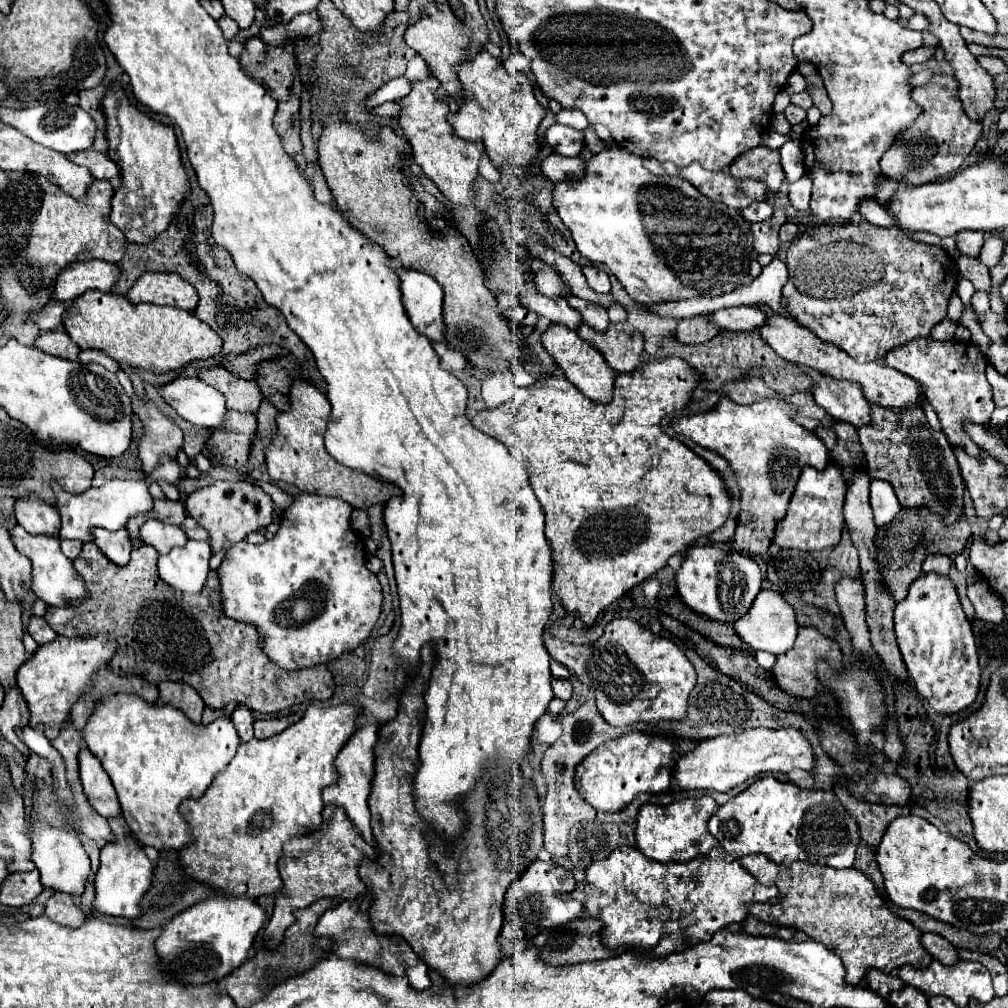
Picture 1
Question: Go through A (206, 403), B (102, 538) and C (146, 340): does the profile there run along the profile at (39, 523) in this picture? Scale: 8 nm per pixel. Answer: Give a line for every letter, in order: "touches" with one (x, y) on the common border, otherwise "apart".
A: apart
B: apart
C: apart

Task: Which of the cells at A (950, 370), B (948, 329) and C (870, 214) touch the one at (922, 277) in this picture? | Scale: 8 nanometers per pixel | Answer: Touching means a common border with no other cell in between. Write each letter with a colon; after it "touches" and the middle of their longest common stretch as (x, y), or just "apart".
A: touches (904, 344)
B: touches (936, 324)
C: touches (878, 225)

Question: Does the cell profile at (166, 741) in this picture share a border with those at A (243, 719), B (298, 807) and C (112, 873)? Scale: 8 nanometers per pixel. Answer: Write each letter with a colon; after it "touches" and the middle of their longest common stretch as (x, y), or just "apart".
A: touches (235, 729)
B: touches (199, 798)
C: touches (136, 840)

